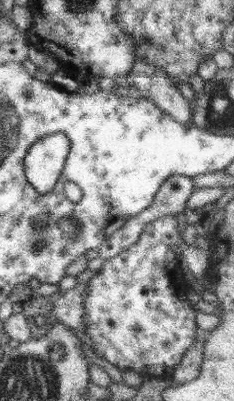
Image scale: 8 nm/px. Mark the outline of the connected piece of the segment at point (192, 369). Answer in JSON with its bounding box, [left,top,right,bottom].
[169,327,207,385]

